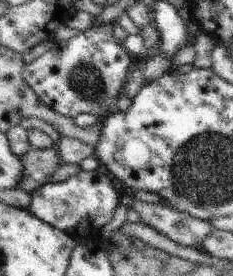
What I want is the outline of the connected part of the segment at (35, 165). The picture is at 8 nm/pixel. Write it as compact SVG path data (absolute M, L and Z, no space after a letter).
M56 145L34 151L29 150L20 159L24 171L18 188L30 195L49 183L59 165L63 164Z

